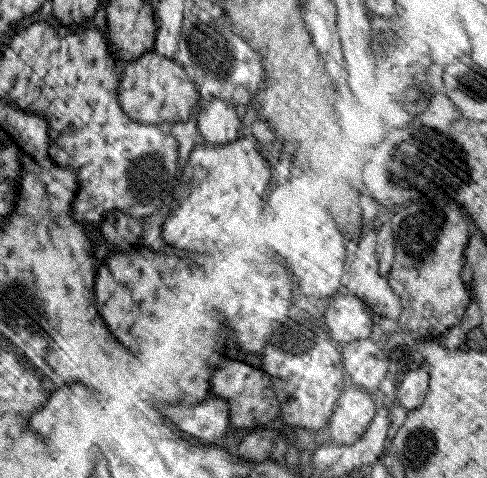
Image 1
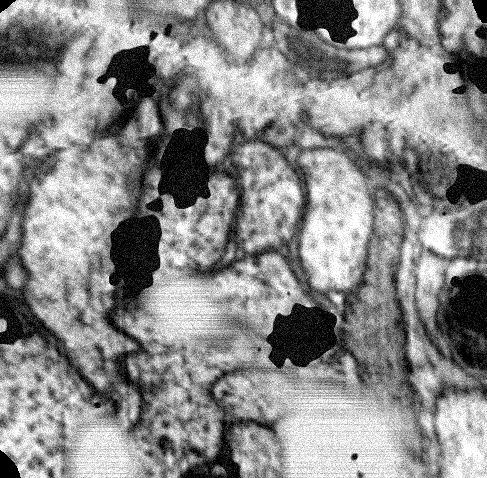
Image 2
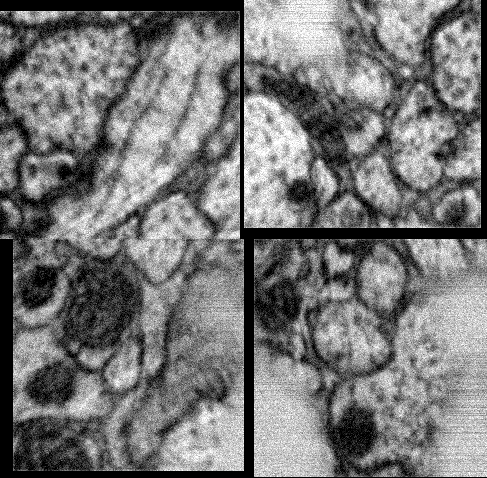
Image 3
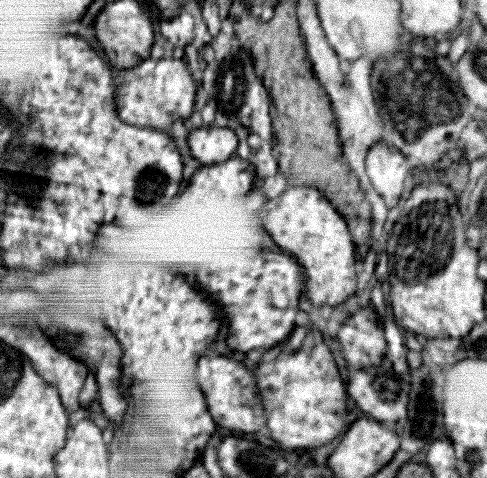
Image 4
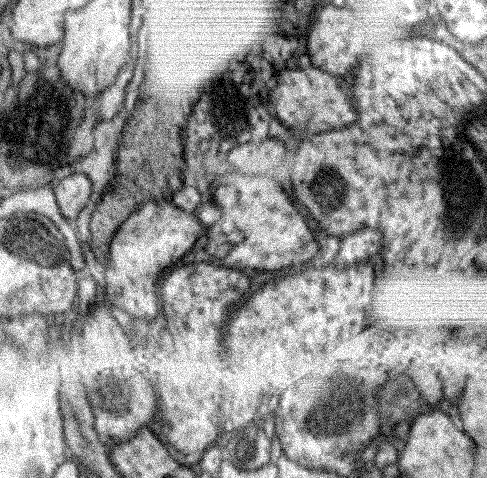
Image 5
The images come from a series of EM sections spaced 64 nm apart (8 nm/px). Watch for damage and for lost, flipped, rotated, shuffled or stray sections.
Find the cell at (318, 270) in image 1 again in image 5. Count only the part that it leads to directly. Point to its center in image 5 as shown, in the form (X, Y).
(159, 233)

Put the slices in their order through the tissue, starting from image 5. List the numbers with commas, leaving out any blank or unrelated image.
5, 4, 3, 2, 1

